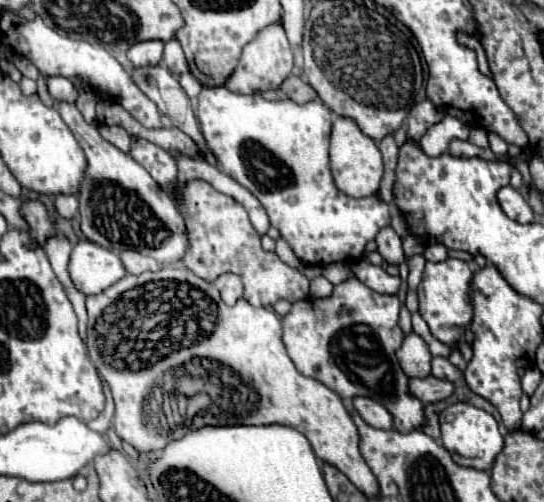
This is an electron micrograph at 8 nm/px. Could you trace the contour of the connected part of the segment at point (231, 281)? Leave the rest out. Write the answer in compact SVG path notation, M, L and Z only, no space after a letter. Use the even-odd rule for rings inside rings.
M222 274L216 282L214 282L214 286L220 290L220 294L222 294L222 300L226 302L226 304L234 304L238 298L242 298L242 278L238 276L238 274Z

